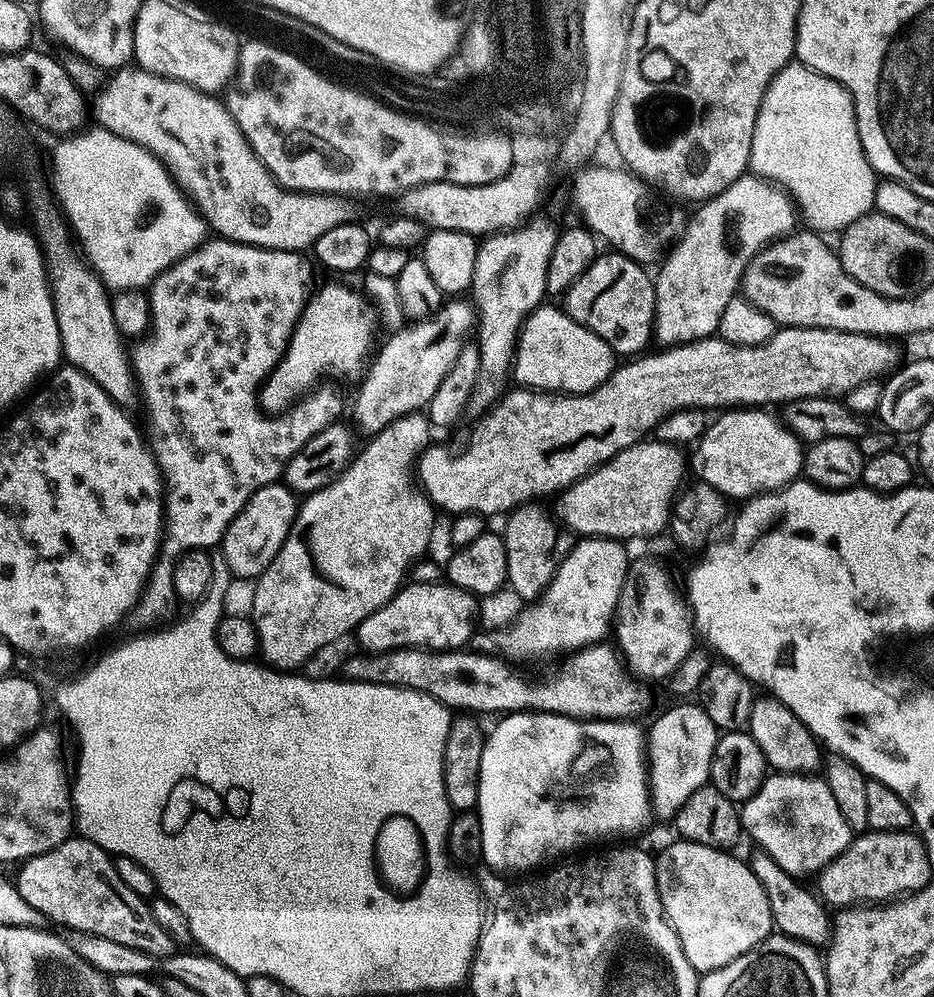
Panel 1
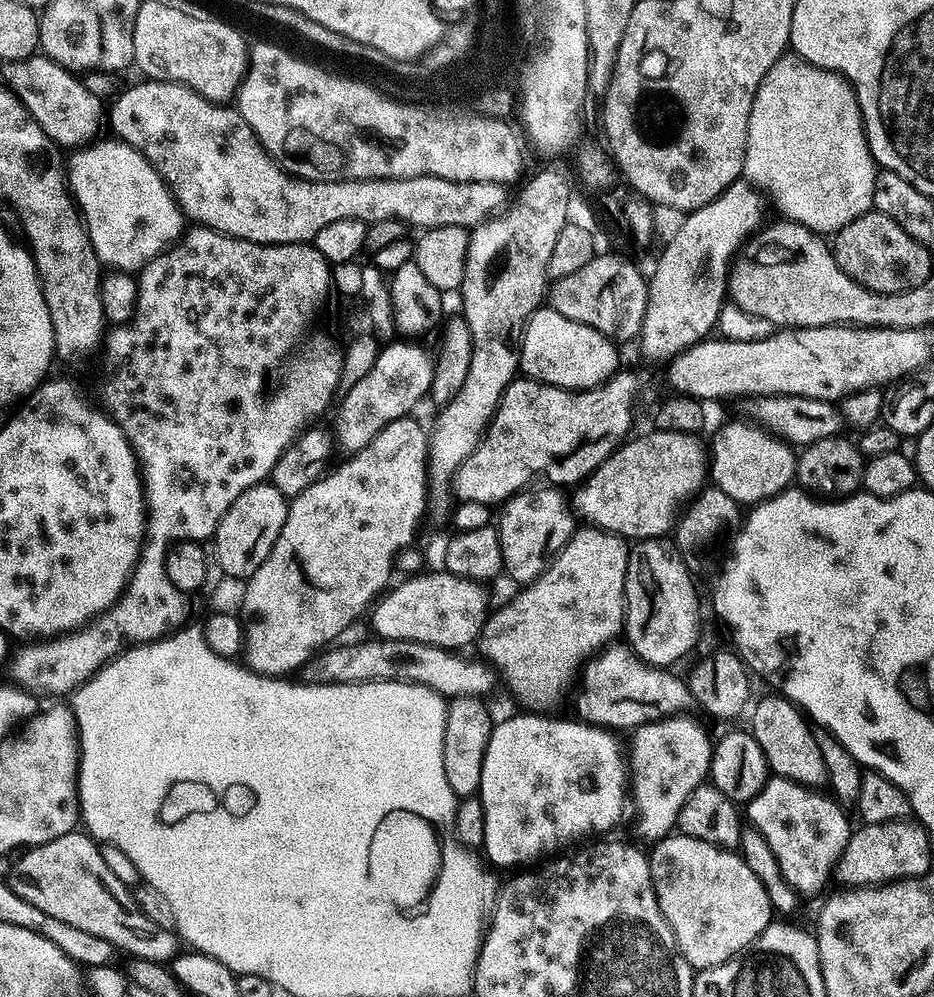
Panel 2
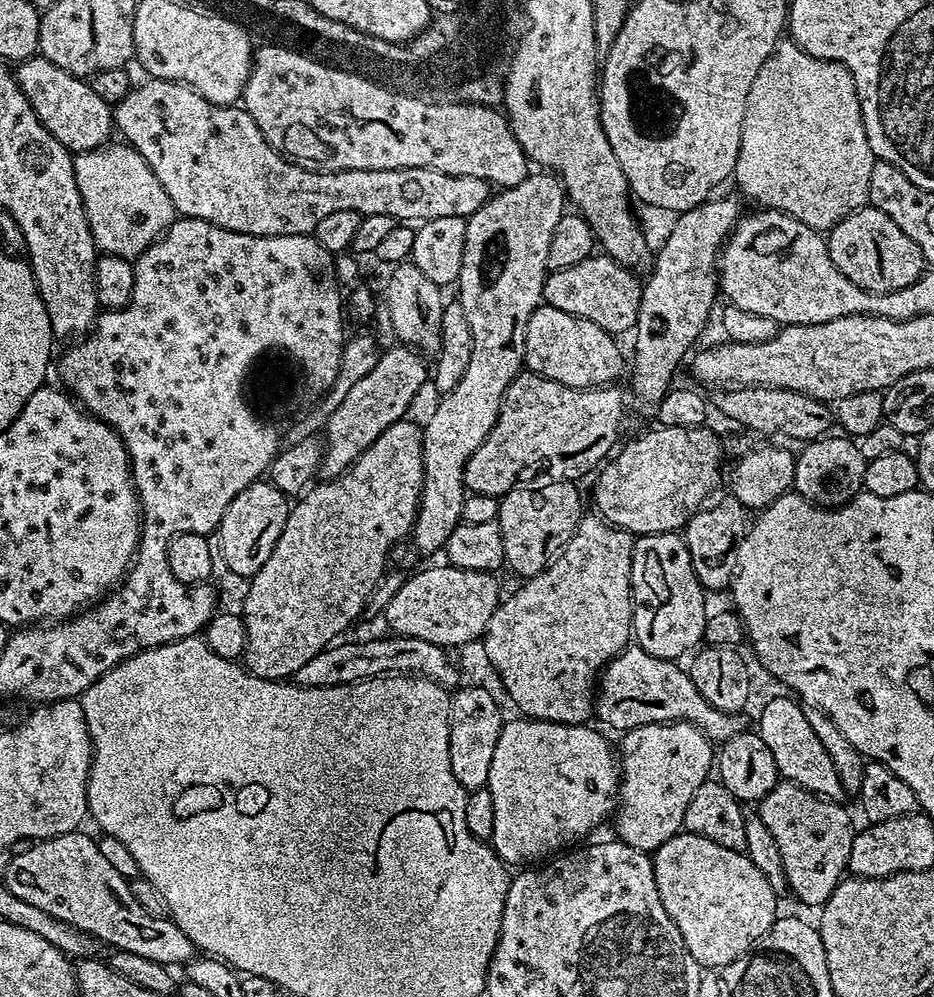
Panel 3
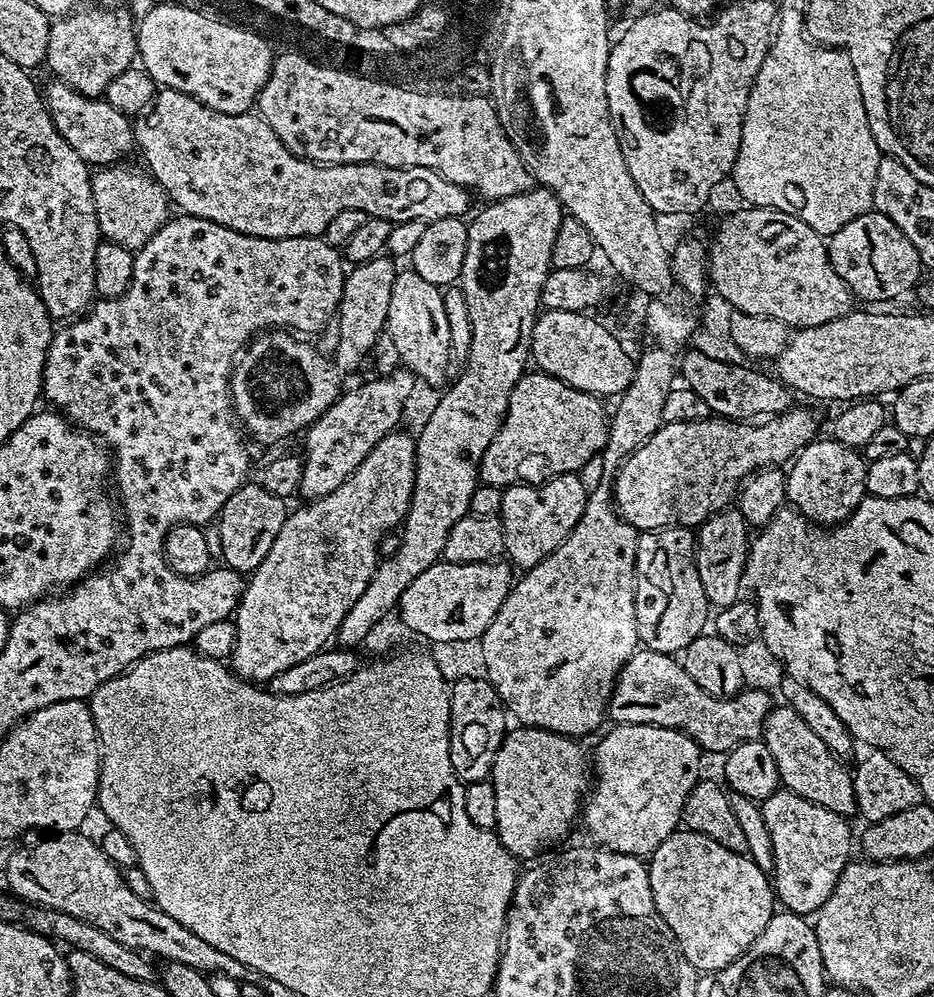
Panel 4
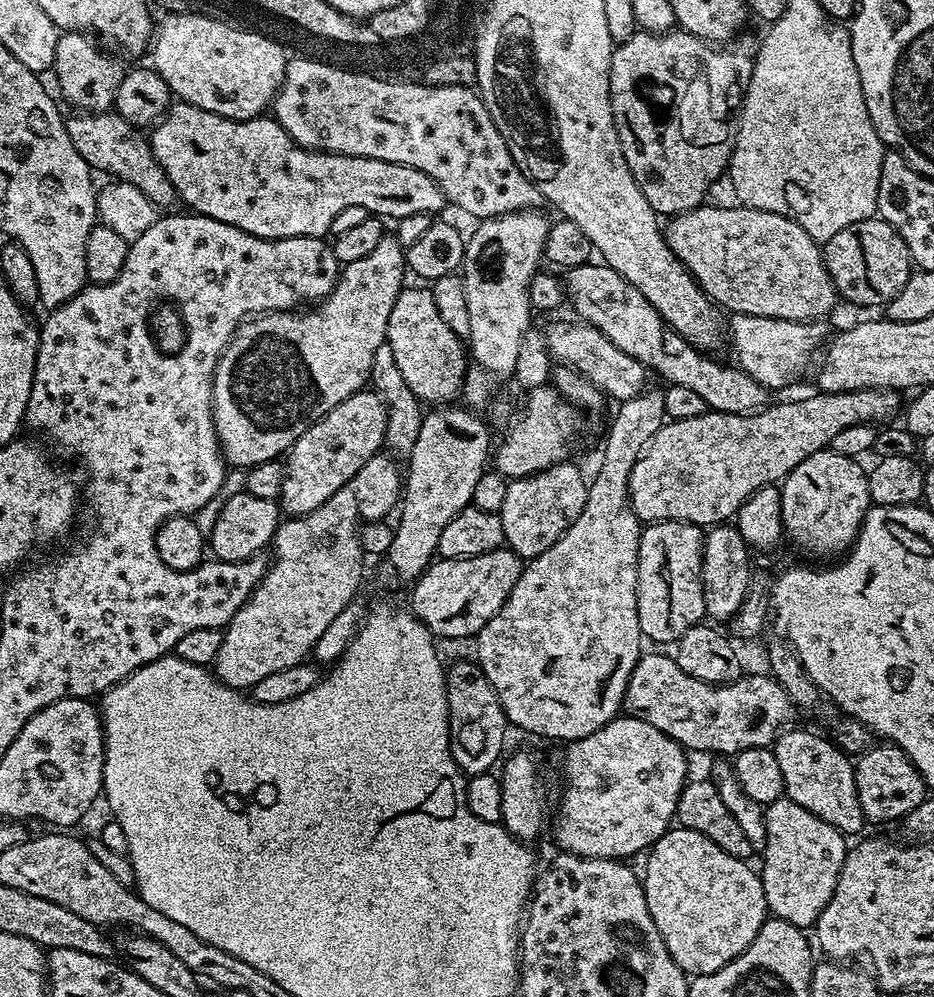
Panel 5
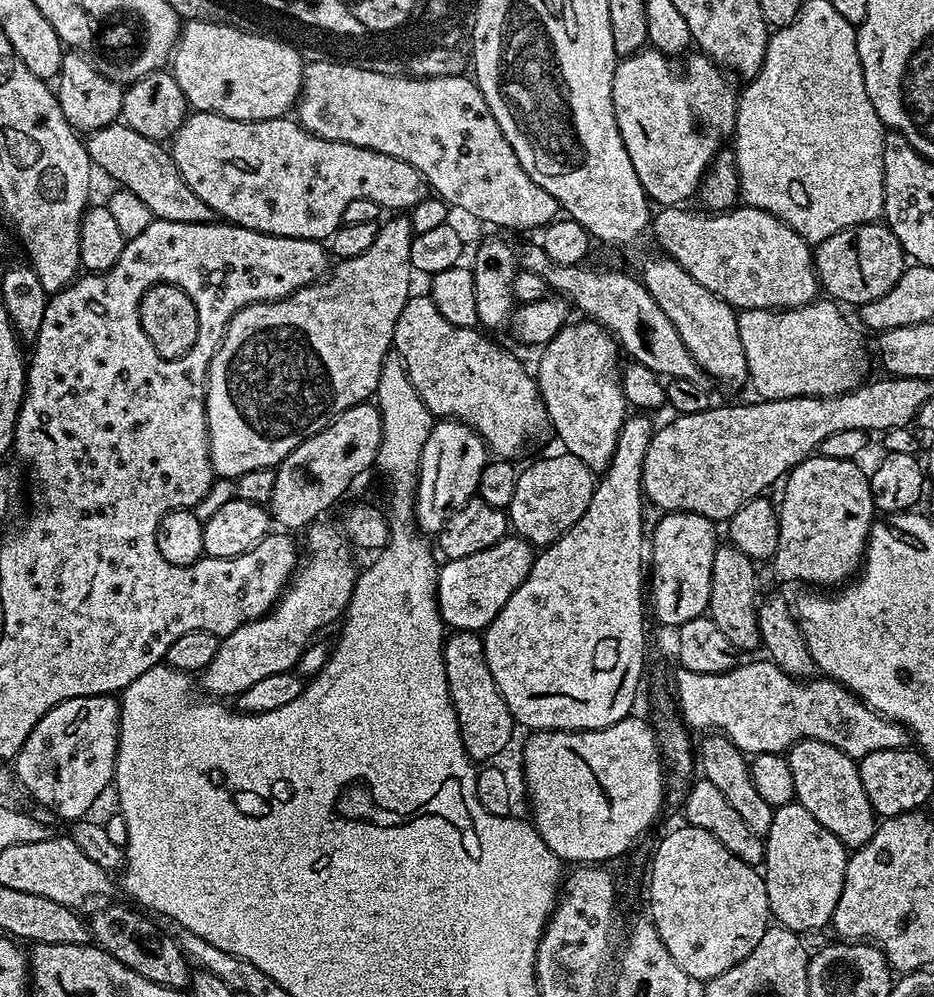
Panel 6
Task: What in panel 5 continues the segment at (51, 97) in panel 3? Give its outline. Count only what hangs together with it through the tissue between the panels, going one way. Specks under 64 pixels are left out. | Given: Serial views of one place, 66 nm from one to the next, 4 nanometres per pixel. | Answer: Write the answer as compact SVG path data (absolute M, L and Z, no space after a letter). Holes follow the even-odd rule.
M107 112L107 113L75 113L74 117L71 116L65 121L67 126L67 133L70 134L71 141L74 142L74 148L78 150L78 154L82 155L82 158L85 162L87 162L88 167L91 168L93 171L97 173L104 172L106 174L110 174L113 179L120 181L121 183L125 184L132 184L137 186L138 190L141 190L142 193L146 194L148 198L150 198L152 204L157 206L158 208L163 208L163 206L170 206L174 202L177 203L178 197L176 195L176 187L173 179L170 177L170 174L164 170L162 170L162 166L160 163L157 162L156 156L152 153L152 146L151 141L144 135L144 137L139 133L141 132L135 125L126 122L124 118L120 115L116 114L115 112Z

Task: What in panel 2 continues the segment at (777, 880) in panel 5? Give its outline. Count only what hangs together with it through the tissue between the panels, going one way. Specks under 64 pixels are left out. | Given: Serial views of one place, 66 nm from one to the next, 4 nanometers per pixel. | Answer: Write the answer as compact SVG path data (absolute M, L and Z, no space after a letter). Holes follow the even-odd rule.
M783 778L769 779L764 789L746 805L751 827L769 843L786 882L804 896L823 890L848 845L850 827L843 811L831 795L823 796L815 787Z

